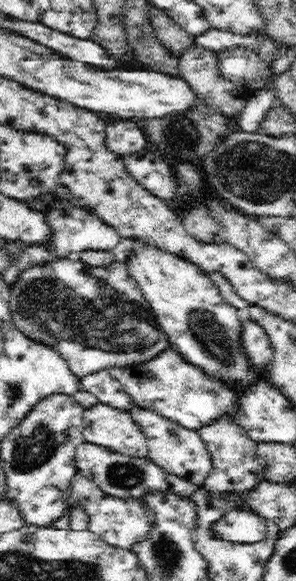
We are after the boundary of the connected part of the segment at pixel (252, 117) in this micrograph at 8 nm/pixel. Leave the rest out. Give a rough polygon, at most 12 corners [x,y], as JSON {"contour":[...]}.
{"contour":[[266,86],[246,99],[238,130],[261,132],[261,121],[278,105]]}

